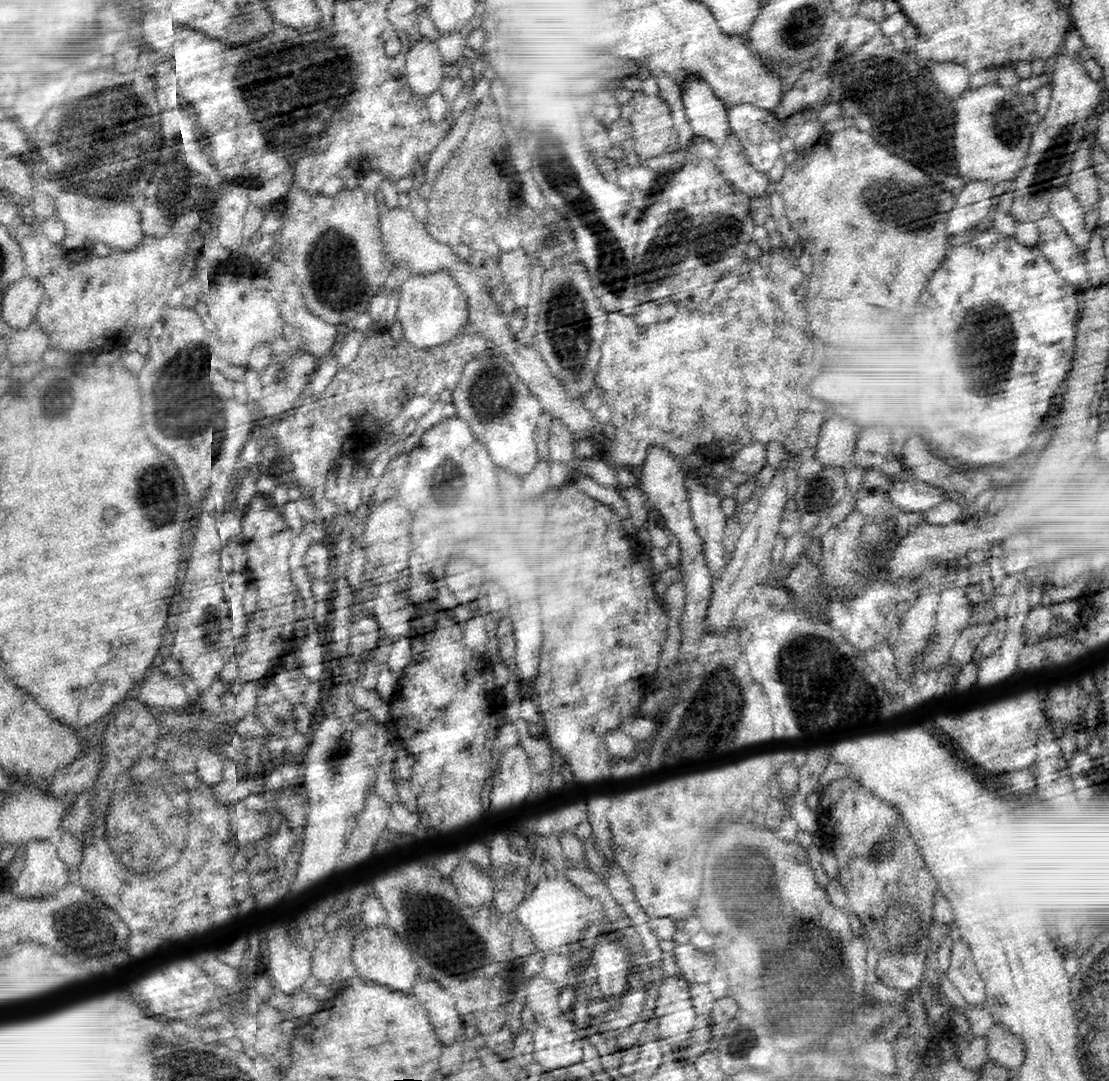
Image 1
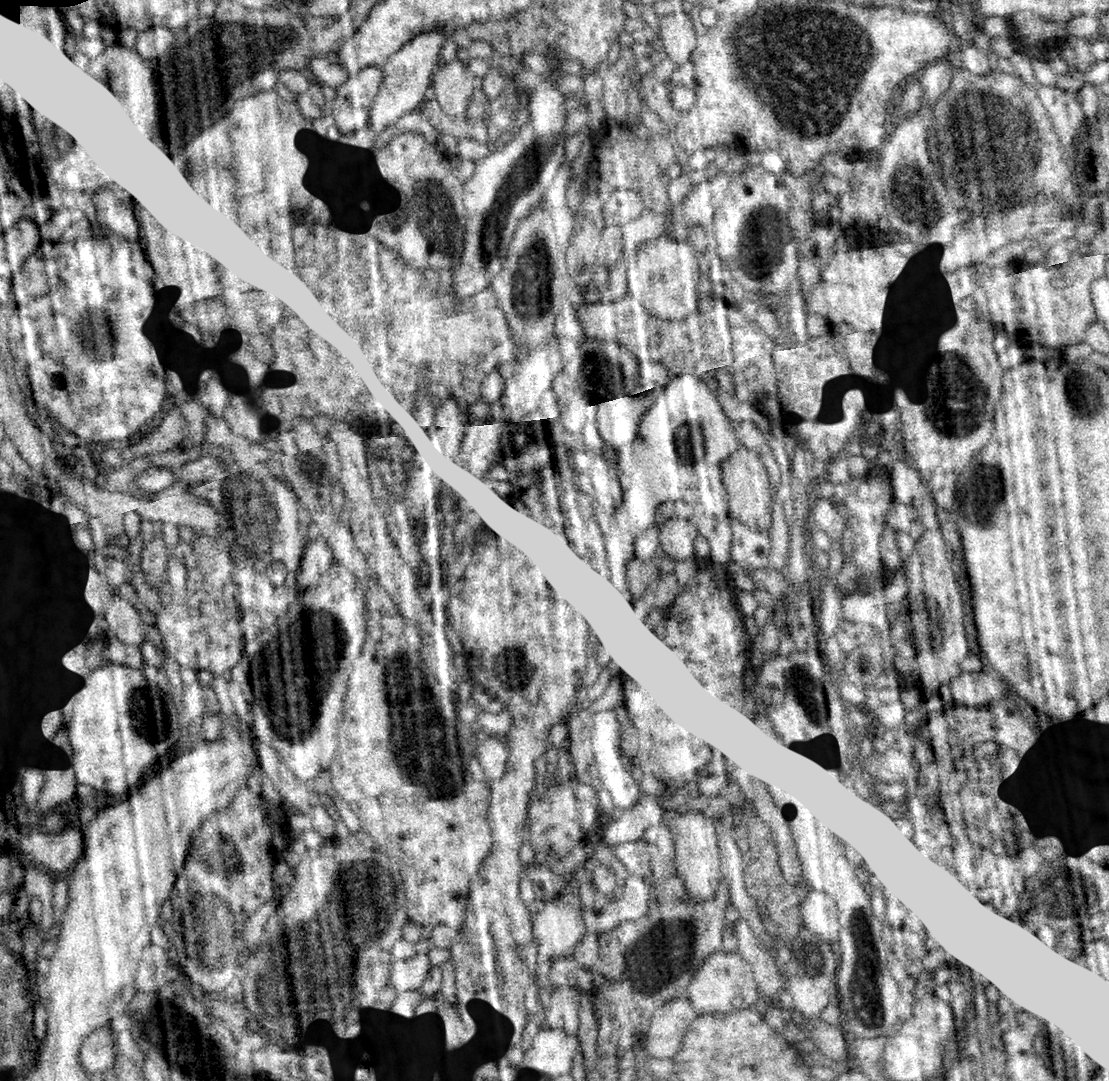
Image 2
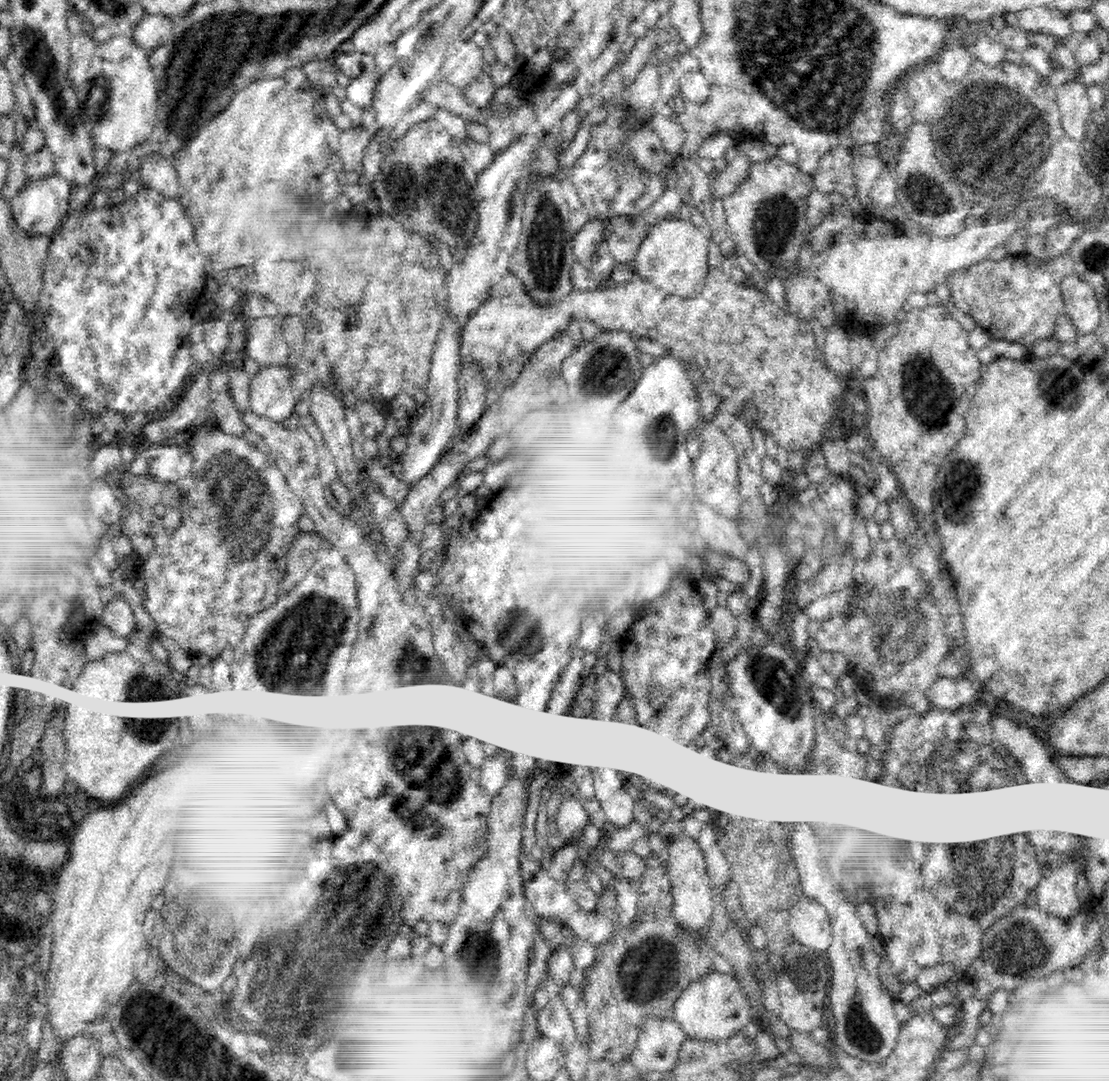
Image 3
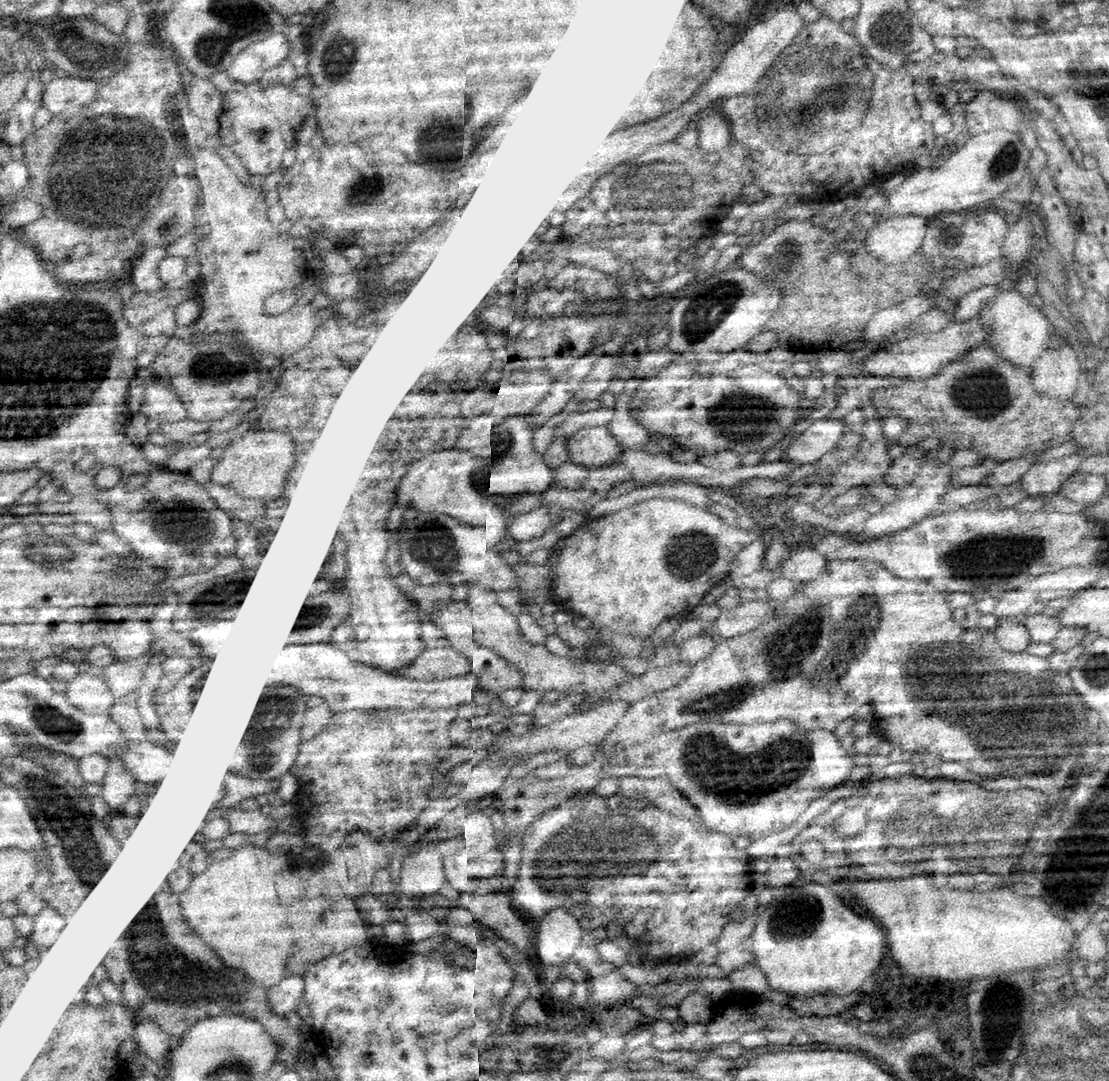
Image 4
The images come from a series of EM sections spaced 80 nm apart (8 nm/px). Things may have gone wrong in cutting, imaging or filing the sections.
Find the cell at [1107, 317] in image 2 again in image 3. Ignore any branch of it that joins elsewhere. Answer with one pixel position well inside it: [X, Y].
[1080, 304]

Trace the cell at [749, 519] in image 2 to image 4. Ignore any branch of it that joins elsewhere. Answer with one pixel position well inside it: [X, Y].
[503, 398]

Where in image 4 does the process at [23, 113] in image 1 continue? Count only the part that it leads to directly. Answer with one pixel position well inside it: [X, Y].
[61, 92]

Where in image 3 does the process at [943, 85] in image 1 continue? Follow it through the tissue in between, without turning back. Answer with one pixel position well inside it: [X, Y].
[153, 30]

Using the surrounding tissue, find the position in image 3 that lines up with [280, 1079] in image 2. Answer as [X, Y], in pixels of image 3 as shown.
[275, 1079]

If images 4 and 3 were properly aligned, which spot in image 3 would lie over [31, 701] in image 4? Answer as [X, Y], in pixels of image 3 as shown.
[464, 2]

